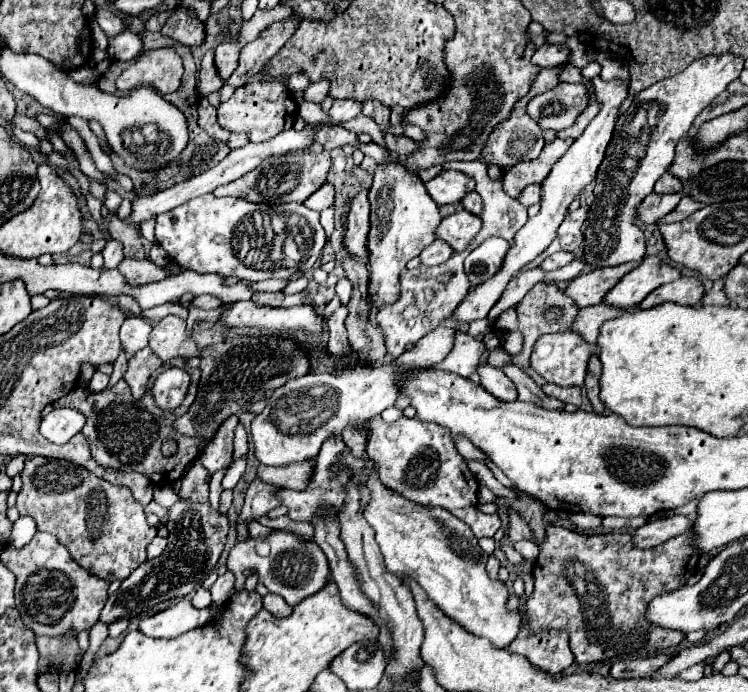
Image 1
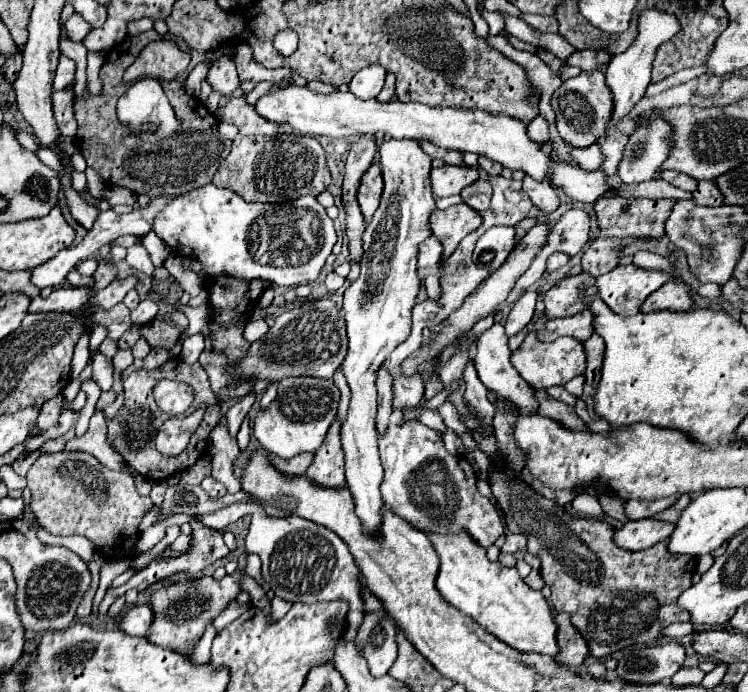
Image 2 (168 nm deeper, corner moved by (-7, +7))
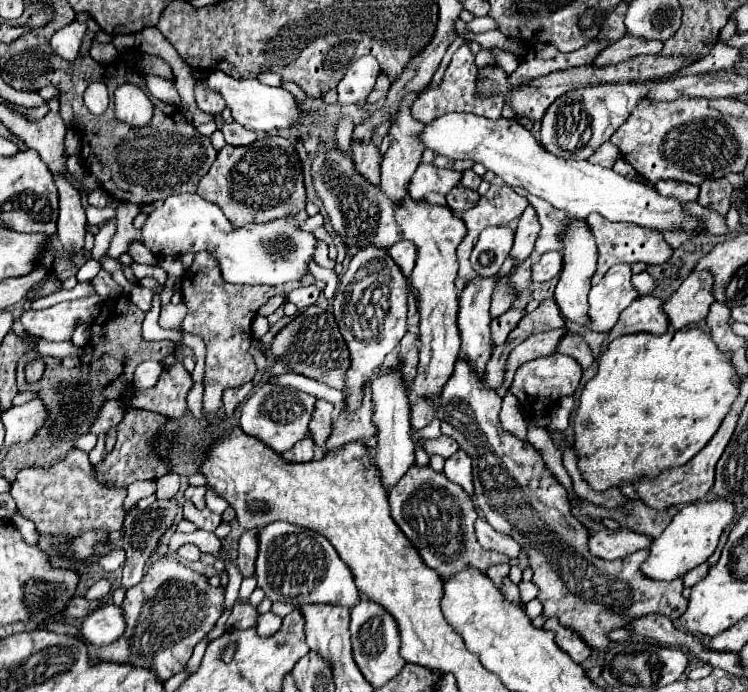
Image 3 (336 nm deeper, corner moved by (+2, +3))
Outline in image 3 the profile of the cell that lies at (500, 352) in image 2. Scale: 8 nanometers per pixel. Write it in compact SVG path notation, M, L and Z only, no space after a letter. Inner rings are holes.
M509 255L501 266L499 272L494 277L486 277L486 279L474 279L472 283L468 283L460 297L460 309L458 309L458 329L460 329L460 341L462 341L462 353L468 361L468 365L474 369L474 373L482 373L486 369L486 363L492 357L494 345L490 339L490 315L488 315L488 307L490 307L490 295L494 291L496 285L496 277L507 275L514 265L513 258Z

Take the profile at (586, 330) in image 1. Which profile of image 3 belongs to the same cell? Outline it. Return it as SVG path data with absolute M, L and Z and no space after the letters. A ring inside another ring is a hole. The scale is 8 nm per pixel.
M566 327L562 329L550 329L550 331L544 331L544 333L536 333L536 335L530 335L526 341L522 341L518 347L512 349L510 357L508 357L508 365L506 365L506 385L502 389L500 395L506 395L510 383L512 383L512 377L514 377L514 371L518 369L518 365L522 365L524 361L530 361L530 359L536 359L536 357L546 357L550 353L556 353L558 349L558 343L560 339L566 335Z

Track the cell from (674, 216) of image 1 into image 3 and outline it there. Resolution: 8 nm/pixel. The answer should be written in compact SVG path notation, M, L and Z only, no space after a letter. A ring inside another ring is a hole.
M726 179L704 181L700 185L698 203L702 207L714 209L720 215L726 215L728 209L730 209L730 205L732 205L732 185Z

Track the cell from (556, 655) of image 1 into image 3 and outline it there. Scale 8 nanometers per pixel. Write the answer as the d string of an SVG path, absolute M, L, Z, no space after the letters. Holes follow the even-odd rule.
M548 619L548 621L544 623L544 627L556 633L556 643L558 643L558 647L560 647L564 653L568 653L576 663L582 663L582 661L586 661L586 659L590 657L590 653L592 653L590 647L578 637L578 633L574 633L572 629L566 629L564 625L560 625L558 619Z

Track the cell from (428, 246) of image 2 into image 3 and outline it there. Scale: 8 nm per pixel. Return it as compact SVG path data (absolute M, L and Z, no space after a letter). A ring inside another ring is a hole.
M398 241L396 245L390 247L390 255L396 261L396 265L402 269L402 273L406 277L410 277L414 265L416 265L416 257L418 257L416 245L410 241Z

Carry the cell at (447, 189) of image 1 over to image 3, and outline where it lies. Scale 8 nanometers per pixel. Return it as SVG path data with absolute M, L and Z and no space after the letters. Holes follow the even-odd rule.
M420 163L416 173L412 175L408 191L414 201L424 201L426 193L432 193L432 191L440 193L440 195L450 193L450 189L456 187L460 179L462 179L462 173L458 173L458 171L438 169L434 165Z

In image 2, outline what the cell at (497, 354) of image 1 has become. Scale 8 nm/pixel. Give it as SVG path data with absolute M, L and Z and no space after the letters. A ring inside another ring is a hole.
M527 335L521 349L511 355L511 363L533 389L549 389L555 385L565 385L573 377L585 373L585 351L583 343L573 337L559 337L557 341L541 343L537 339L531 341L531 337Z

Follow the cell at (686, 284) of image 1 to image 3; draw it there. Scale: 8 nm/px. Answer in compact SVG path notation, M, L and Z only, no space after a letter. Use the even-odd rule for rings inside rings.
M640 295L628 309L624 309L616 327L608 333L604 345L614 337L642 331L654 335L670 331L670 321L668 315L664 313L664 303L654 295Z

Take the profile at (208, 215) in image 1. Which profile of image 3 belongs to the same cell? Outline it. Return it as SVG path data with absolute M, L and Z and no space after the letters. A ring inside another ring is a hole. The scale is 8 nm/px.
M180 193L180 195L168 197L162 207L154 209L140 231L142 231L144 245L156 257L166 257L166 255L182 257L186 253L206 251L218 261L220 271L228 283L278 287L292 281L298 283L310 273L308 263L314 259L318 239L310 231L300 229L300 225L306 219L308 219L308 213L298 211L296 215L290 215L290 217L234 227L216 203L202 199L198 193ZM278 233L294 241L294 253L290 253L290 257L270 257L270 253L262 253L262 245L266 245L270 237L278 237Z

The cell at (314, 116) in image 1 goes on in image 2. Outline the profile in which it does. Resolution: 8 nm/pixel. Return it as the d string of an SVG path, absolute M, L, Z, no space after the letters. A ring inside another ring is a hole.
M389 139L379 147L379 163L383 169L385 189L381 195L381 205L367 223L363 231L363 259L361 259L361 275L353 281L343 295L343 317L347 321L347 337L349 337L349 353L341 365L343 375L347 377L351 389L351 403L349 415L341 425L341 447L345 451L345 475L349 489L355 499L355 513L361 519L367 533L375 533L381 523L381 493L379 485L383 481L383 467L379 461L377 451L377 429L375 429L375 415L377 415L377 371L385 363L387 355L401 345L411 333L411 309L415 305L415 297L419 291L419 277L417 277L417 245L431 235L429 231L429 215L435 209L435 199L431 193L429 171L431 171L431 157L421 149L419 141L411 139Z

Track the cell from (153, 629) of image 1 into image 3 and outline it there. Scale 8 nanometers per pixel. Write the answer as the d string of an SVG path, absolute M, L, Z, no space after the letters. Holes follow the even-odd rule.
M102 605L94 613L90 613L82 623L84 639L92 645L110 645L118 641L126 629L126 617L122 607Z

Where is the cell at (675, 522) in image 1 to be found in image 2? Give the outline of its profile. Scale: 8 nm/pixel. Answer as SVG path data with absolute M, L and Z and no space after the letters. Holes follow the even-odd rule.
M639 519L639 521L629 521L623 527L615 531L615 545L627 551L641 551L647 547L653 547L655 543L669 539L671 531L675 525L665 523L665 521L655 521L655 519Z

